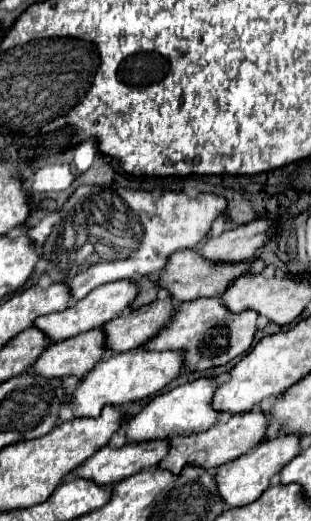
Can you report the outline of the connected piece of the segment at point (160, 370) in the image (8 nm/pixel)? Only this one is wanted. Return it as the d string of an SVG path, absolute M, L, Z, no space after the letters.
M134 349L126 353L112 353L110 357L102 359L80 383L74 393L74 413L76 417L98 417L104 405L126 405L150 395L156 395L164 389L170 381L174 381L186 367L182 351L146 351Z

